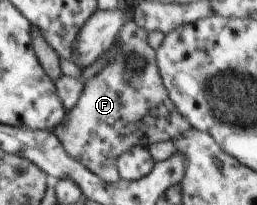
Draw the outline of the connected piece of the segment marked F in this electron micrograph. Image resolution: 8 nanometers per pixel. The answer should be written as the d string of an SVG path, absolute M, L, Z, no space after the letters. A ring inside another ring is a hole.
M129 20L115 41L116 53L110 55L109 63L100 73L86 80L76 106L53 130L64 151L108 185L121 180L116 159L125 150L134 145L148 148L158 141L172 141L190 128L190 123L182 119L168 97L157 67L156 51L148 44L148 33ZM128 55L140 55L146 65L140 71L132 71L128 67Z

